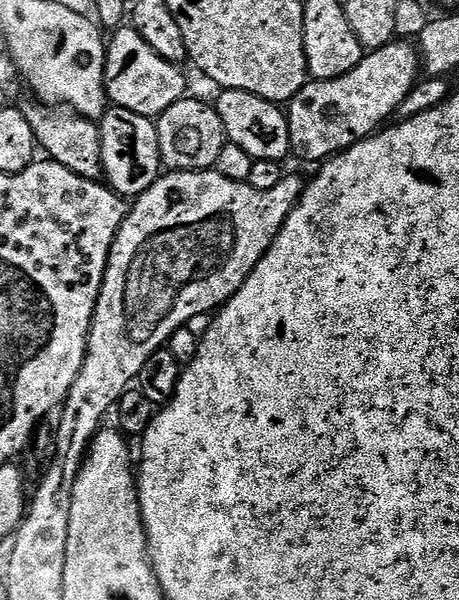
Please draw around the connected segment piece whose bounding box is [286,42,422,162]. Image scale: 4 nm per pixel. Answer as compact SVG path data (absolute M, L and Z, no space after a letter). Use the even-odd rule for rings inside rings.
M393 42L371 49L354 70L333 80L312 80L305 84L286 108L291 151L308 160L323 162L391 121L398 106L402 106L402 98L410 94L422 76L420 53L408 44L411 43Z

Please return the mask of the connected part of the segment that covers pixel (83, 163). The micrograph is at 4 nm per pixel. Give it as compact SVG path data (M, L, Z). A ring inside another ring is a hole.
M43 102L23 105L22 111L30 130L34 130L37 145L46 151L47 159L57 160L66 170L74 170L87 180L100 180L104 176L102 162L102 138L100 126L95 119L80 116L77 112L63 106L49 106Z

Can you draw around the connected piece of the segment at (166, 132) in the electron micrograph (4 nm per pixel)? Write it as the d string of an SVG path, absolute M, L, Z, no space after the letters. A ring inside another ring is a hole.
M185 98L174 102L155 121L160 147L160 162L165 169L177 172L203 172L215 169L218 154L226 142L222 118L211 103Z

